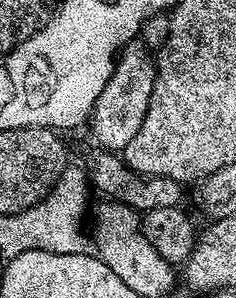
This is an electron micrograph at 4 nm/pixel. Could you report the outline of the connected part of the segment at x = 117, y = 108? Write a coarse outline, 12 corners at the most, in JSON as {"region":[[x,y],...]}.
{"region":[[136,39],[119,51],[89,130],[122,151],[141,131],[157,61]]}

